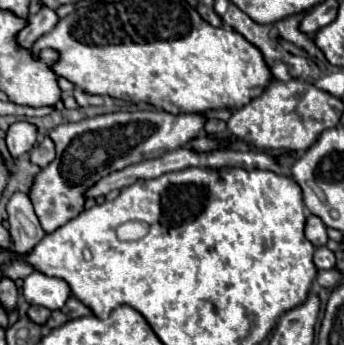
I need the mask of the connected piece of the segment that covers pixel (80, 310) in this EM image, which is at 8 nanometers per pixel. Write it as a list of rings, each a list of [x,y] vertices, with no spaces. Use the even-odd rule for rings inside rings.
[[[69,296],[69,300],[65,302],[65,306],[61,308],[69,318],[81,318],[81,316],[87,316],[87,314],[91,314],[91,310],[85,306],[85,304],[81,304],[77,298],[73,298],[73,296]]]

